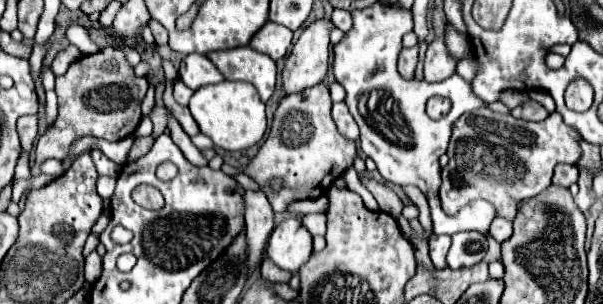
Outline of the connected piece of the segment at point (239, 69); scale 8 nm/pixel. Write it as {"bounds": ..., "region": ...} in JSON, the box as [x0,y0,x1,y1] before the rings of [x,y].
{"bounds":[207,46,277,102],"region":[[[243,46],[243,48],[209,52],[207,58],[211,58],[211,62],[215,62],[219,72],[227,80],[251,82],[257,88],[263,102],[267,102],[269,96],[273,94],[277,66],[275,66],[275,60],[271,60],[269,56],[265,56],[257,50],[251,50],[249,46]]]}

